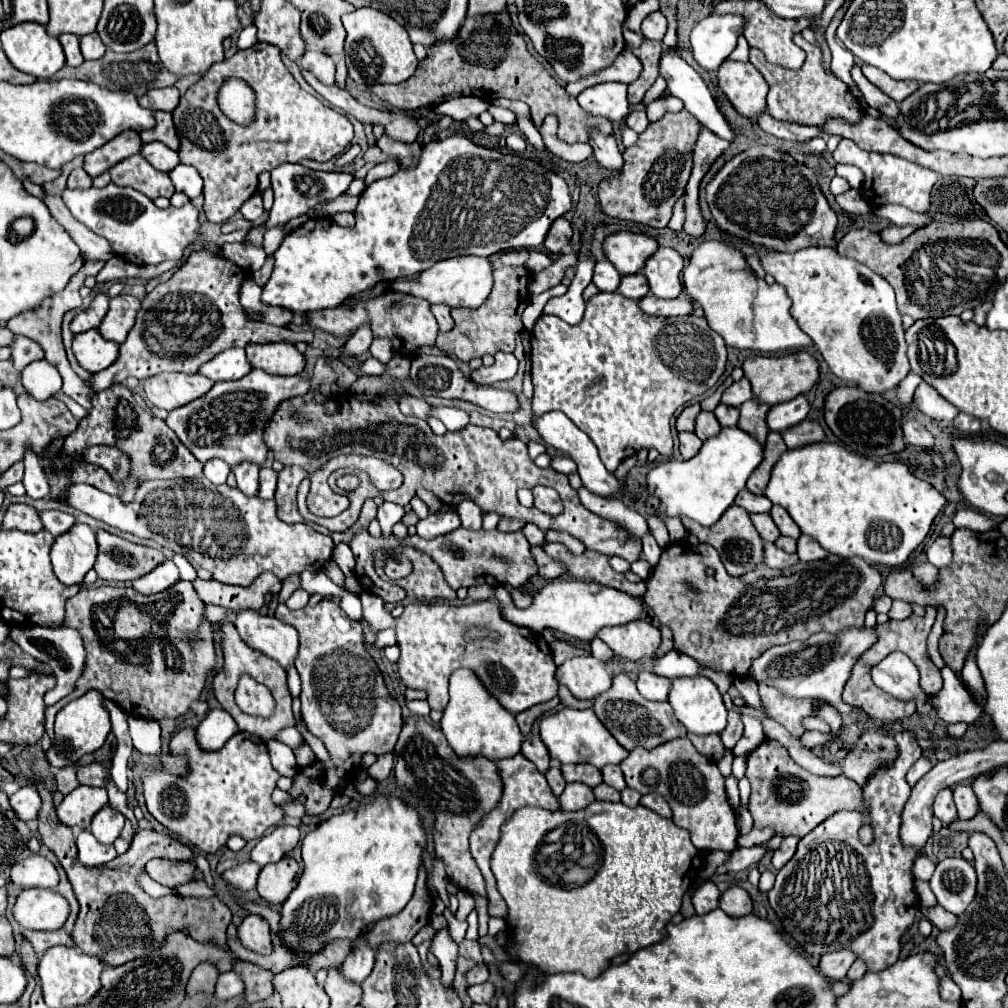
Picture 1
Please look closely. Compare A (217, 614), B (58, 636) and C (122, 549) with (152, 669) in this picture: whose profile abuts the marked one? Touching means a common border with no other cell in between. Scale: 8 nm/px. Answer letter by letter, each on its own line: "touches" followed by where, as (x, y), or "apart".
A: touches (206, 618)
B: touches (82, 641)
C: touches (119, 583)

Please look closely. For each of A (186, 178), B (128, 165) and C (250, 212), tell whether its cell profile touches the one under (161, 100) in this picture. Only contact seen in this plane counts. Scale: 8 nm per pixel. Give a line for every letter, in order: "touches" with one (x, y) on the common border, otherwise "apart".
A: apart
B: apart
C: apart

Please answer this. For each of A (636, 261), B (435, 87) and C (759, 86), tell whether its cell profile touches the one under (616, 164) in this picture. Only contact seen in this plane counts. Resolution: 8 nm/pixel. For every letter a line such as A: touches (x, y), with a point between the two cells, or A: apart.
A: apart
B: touches (599, 132)
C: apart

